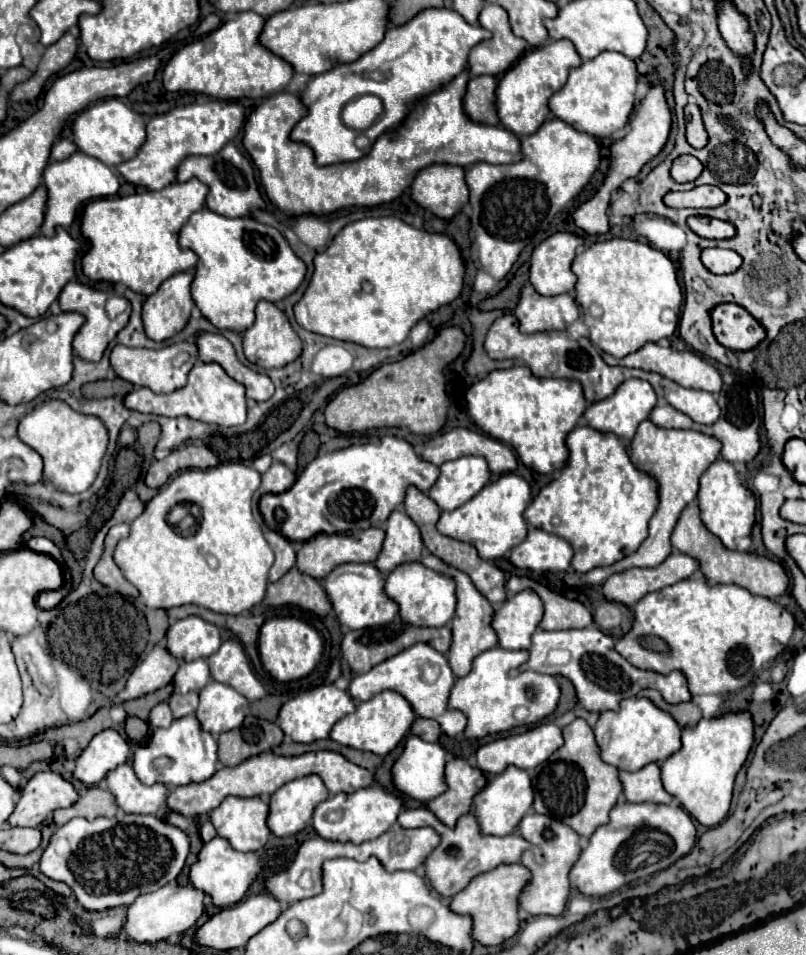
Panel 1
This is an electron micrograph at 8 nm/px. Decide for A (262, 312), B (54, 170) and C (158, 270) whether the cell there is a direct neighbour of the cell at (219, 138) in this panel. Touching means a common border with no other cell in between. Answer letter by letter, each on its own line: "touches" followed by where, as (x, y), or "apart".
A: apart
B: touches (118, 174)
C: touches (160, 188)

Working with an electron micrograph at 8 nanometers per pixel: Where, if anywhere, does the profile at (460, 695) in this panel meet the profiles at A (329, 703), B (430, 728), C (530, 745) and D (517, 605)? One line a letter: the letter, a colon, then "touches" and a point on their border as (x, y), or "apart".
A: apart
B: apart
C: touches (539, 722)
D: touches (511, 650)

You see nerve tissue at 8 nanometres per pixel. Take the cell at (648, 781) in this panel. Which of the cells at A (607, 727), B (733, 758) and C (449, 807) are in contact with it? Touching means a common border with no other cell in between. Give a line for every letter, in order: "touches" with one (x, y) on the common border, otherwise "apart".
A: touches (640, 768)
B: touches (663, 785)
C: apart

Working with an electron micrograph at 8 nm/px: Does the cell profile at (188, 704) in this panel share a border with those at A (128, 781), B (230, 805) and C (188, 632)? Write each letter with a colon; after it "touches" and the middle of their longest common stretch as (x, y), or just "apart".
A: apart
B: apart
C: apart

